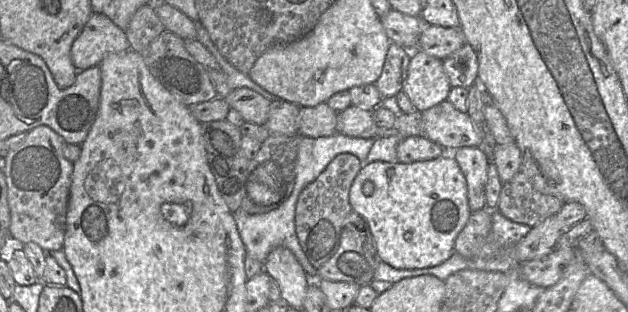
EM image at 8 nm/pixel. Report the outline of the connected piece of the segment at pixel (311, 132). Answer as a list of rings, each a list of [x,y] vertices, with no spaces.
[[[326,102],[314,107],[300,107],[298,134],[311,138],[334,135],[337,133],[337,114]]]

